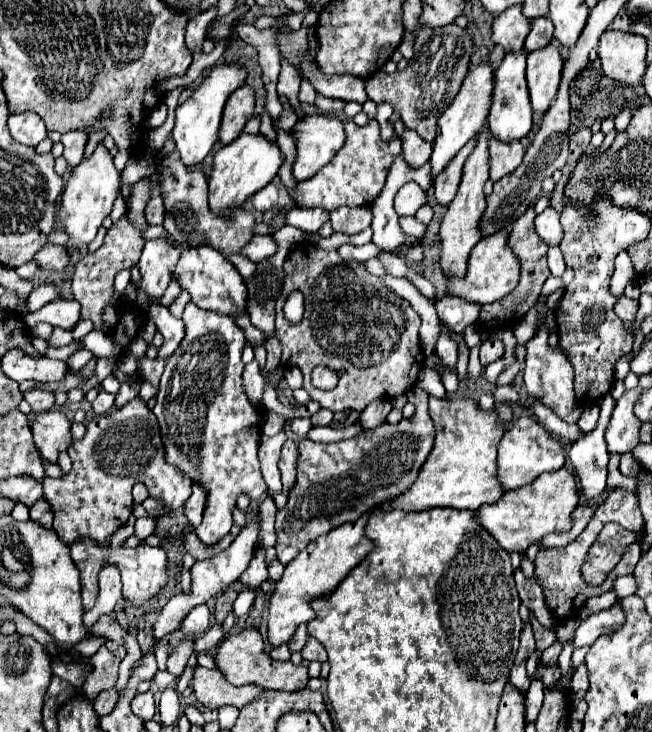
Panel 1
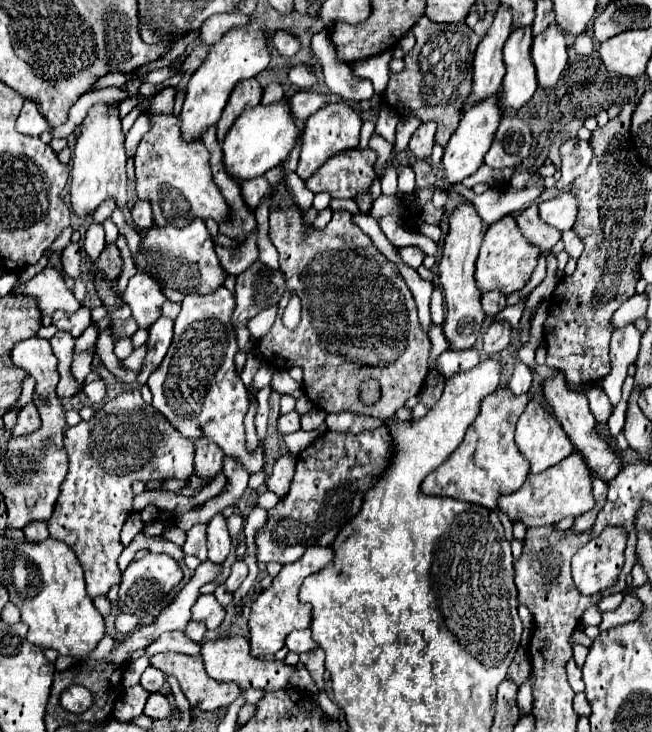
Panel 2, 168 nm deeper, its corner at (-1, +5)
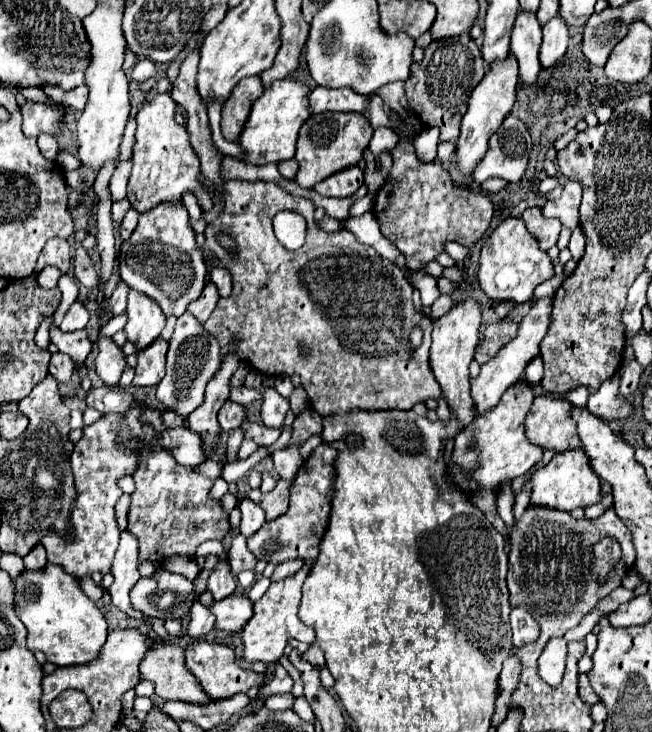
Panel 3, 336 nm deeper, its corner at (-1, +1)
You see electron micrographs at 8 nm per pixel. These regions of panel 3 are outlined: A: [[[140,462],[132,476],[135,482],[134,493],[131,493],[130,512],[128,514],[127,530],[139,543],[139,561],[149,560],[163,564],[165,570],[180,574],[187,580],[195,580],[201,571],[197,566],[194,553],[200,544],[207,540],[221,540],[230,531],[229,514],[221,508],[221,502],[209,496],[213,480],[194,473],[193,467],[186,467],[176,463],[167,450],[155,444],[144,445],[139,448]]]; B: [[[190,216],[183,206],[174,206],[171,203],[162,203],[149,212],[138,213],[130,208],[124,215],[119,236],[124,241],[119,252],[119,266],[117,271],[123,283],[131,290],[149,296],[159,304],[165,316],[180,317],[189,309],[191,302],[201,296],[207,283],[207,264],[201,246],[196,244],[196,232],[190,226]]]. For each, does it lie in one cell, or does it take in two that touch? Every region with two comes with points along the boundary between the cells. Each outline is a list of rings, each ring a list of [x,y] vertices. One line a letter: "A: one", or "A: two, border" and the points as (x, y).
A: two, border (192, 557), (190, 555), (174, 554), (170, 555), (163, 564)
B: two, border (140, 213), (133, 231), (124, 241)

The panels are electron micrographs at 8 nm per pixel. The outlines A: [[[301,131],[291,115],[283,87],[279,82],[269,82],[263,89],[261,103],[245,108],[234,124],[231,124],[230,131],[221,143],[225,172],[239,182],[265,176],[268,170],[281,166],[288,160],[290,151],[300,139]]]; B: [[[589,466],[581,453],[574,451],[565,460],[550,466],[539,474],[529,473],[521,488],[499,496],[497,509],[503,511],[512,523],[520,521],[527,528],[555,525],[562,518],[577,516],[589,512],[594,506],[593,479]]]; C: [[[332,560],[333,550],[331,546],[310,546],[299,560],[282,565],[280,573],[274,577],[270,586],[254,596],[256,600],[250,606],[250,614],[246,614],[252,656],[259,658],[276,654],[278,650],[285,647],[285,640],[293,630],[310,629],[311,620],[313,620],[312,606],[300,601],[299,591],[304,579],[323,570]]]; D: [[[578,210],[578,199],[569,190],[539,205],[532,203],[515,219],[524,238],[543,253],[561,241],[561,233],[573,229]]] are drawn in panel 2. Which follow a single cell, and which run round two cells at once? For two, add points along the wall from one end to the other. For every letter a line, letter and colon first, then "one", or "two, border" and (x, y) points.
A: two, border (286, 96), (271, 103), (261, 103)
B: one
C: one
D: two, border (539, 205), (539, 216), (547, 224), (561, 232)

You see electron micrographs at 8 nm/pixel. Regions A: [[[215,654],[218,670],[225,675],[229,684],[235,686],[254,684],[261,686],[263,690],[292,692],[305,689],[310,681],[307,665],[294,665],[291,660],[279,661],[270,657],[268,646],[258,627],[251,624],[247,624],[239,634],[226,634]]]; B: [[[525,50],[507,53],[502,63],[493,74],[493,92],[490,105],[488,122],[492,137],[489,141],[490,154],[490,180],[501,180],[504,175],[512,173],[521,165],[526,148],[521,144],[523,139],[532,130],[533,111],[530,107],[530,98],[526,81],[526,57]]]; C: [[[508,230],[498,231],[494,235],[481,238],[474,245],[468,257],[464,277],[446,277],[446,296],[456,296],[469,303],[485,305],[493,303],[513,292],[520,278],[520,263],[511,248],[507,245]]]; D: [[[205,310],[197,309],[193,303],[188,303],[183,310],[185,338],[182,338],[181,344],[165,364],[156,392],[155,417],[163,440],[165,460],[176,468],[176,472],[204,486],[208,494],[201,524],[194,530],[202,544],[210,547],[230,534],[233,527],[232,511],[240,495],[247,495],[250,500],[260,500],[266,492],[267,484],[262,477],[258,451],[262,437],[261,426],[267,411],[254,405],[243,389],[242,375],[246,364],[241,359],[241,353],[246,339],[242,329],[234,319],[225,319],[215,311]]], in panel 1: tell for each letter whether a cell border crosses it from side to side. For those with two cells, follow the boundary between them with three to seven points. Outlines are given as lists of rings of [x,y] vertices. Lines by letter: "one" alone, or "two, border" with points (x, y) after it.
A: one
B: two, border (492, 136), (505, 142), (519, 141)
C: one
D: one

